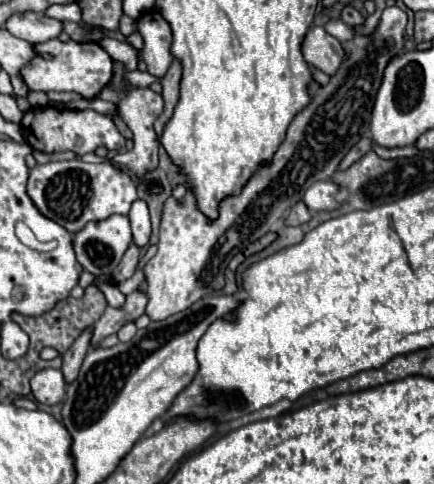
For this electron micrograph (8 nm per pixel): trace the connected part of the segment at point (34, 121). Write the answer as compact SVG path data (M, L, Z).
M32 108L24 114L20 128L22 128L24 140L34 150L48 152L48 154L72 150L76 156L84 156L88 152L94 152L98 146L106 146L108 150L122 150L126 144L124 136L118 132L112 118L102 116L94 110L72 112L72 110L56 110L56 108Z

